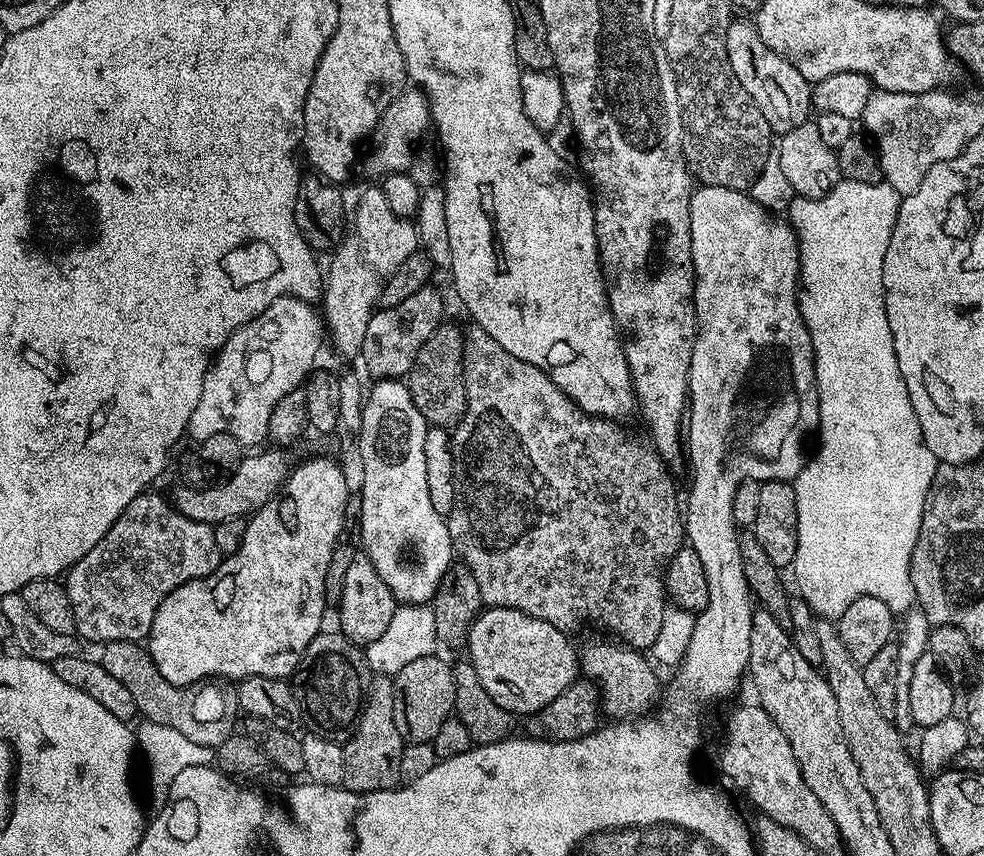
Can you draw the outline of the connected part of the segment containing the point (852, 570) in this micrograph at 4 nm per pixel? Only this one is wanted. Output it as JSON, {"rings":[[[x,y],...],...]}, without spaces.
{"rings":[[[840,179],[822,198],[811,200],[805,196],[793,195],[786,213],[787,223],[791,224],[796,241],[800,244],[800,309],[806,322],[806,330],[810,334],[810,342],[814,346],[814,366],[816,367],[816,385],[820,395],[820,449],[816,457],[809,459],[794,481],[796,501],[798,502],[798,550],[792,563],[791,575],[796,575],[796,584],[800,587],[799,595],[807,600],[817,617],[839,621],[840,616],[854,602],[863,596],[878,598],[890,606],[893,614],[903,614],[916,604],[914,582],[910,578],[910,558],[912,545],[918,538],[920,523],[924,517],[924,505],[928,502],[928,492],[932,488],[932,479],[938,467],[934,454],[926,446],[922,438],[922,426],[918,426],[918,414],[914,414],[914,406],[910,402],[910,394],[906,390],[906,382],[902,378],[902,370],[898,370],[898,358],[894,352],[894,334],[890,334],[890,318],[886,318],[884,305],[884,287],[882,286],[882,262],[886,258],[886,246],[890,246],[890,234],[894,230],[894,222],[898,218],[902,197],[886,182],[871,184],[870,182],[854,182]]]}

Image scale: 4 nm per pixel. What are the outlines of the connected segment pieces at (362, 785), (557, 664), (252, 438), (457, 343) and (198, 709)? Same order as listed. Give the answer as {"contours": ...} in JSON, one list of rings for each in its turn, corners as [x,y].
{"contours":[[[[379,674],[371,677],[366,689],[366,699],[359,720],[352,729],[349,740],[343,741],[342,747],[346,758],[346,774],[343,787],[349,792],[381,792],[397,787],[401,783],[400,763],[405,746],[394,726],[394,690],[392,677]]],[[[488,606],[470,626],[466,660],[474,666],[482,686],[486,686],[486,694],[490,694],[490,698],[494,698],[498,706],[517,717],[527,718],[532,713],[542,710],[542,706],[550,706],[550,702],[554,702],[554,698],[558,698],[562,690],[576,683],[580,672],[580,658],[577,647],[572,646],[568,636],[569,633],[565,629],[556,628],[542,618],[527,616],[522,610]]],[[[280,296],[274,302],[270,302],[270,306],[266,306],[266,310],[258,318],[254,318],[249,324],[244,324],[235,332],[227,342],[220,347],[219,352],[215,353],[214,359],[209,363],[208,373],[202,382],[202,395],[198,398],[198,406],[194,406],[194,414],[190,414],[190,422],[188,423],[187,435],[193,436],[196,442],[202,442],[206,438],[210,438],[214,434],[230,434],[239,444],[251,446],[251,444],[265,443],[268,440],[268,423],[270,422],[270,414],[274,414],[274,406],[278,406],[281,398],[286,398],[286,394],[290,394],[290,390],[301,387],[304,381],[308,379],[309,372],[317,367],[316,355],[320,352],[320,332],[322,336],[322,316],[319,311],[316,312],[311,303],[306,300],[300,300],[296,296]]],[[[441,322],[426,338],[422,350],[414,358],[414,366],[408,372],[406,383],[414,406],[434,428],[455,429],[466,410],[466,386],[464,385],[464,341],[465,333],[460,333],[456,324]]],[[[111,640],[109,644],[99,649],[100,665],[134,698],[137,713],[145,721],[161,723],[171,730],[178,730],[185,738],[198,743],[199,746],[217,749],[237,727],[238,705],[236,703],[236,688],[228,682],[201,682],[178,686],[166,682],[162,674],[158,674],[158,666],[154,666],[152,655],[143,643],[135,640]]]]}

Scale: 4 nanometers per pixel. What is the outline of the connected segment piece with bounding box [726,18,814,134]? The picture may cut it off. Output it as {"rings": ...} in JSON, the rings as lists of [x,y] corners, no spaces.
{"rings":[[[733,19],[726,30],[726,54],[730,58],[730,66],[746,94],[762,110],[762,118],[770,122],[773,133],[783,134],[809,123],[813,115],[812,84],[782,54],[770,50],[766,42],[762,42],[762,34],[758,34],[755,23],[751,19]]]}

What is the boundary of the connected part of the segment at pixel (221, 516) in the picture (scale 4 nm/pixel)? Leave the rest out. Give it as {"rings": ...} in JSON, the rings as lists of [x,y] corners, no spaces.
{"rings":[[[272,451],[276,452],[260,452],[257,456],[245,455],[240,465],[233,472],[227,473],[221,479],[224,481],[214,485],[213,488],[180,486],[176,496],[174,495],[176,509],[194,522],[213,526],[235,516],[251,517],[253,512],[257,512],[262,506],[266,506],[266,502],[272,500],[272,497],[284,487],[284,481],[288,479],[290,463],[288,464],[287,458],[280,453],[283,451]]]}

